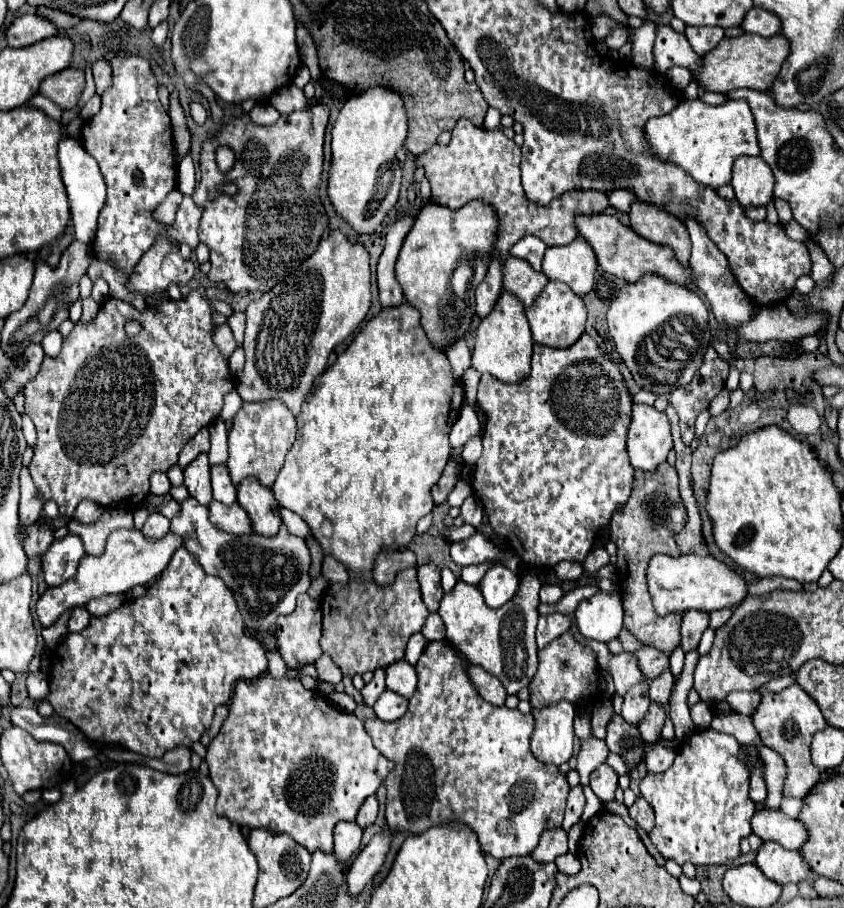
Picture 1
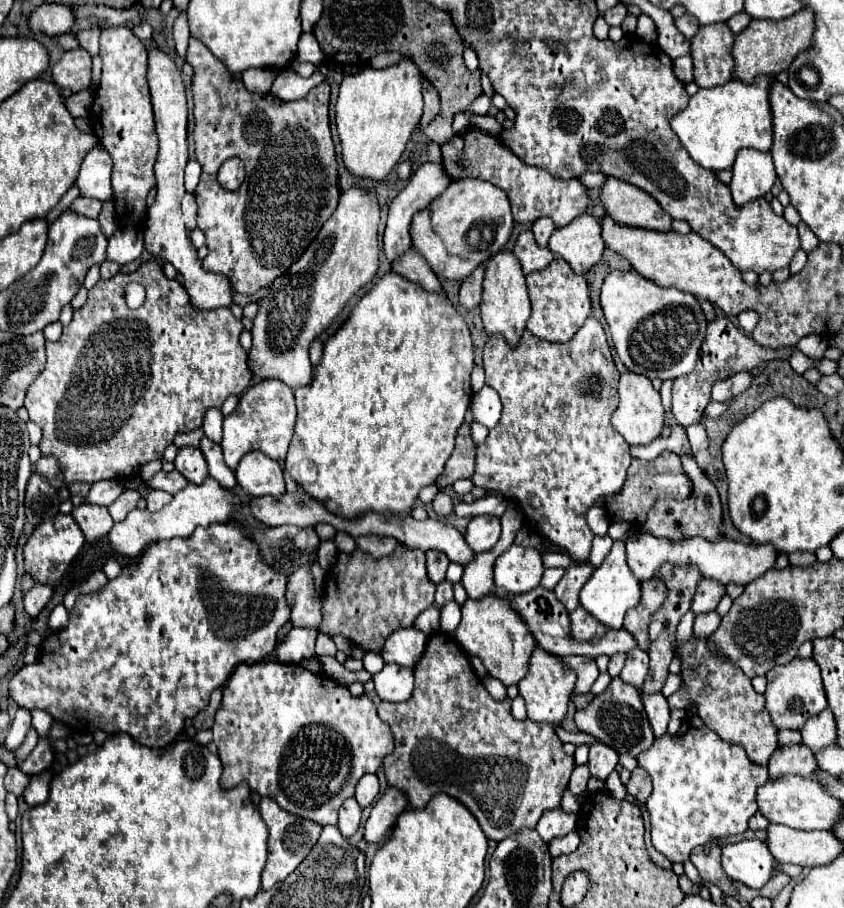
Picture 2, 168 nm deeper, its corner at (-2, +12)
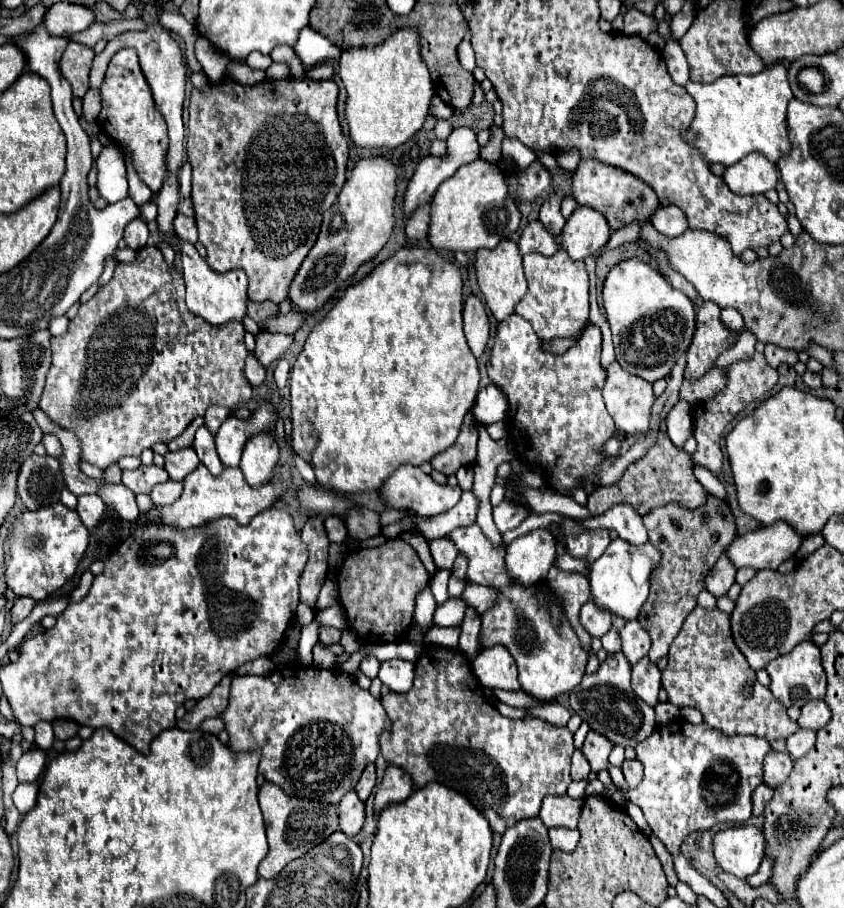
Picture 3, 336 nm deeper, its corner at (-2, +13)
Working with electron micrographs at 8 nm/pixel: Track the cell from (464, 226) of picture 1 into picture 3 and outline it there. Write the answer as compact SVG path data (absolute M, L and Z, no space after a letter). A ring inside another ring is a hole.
M476 159L472 163L462 165L450 179L446 179L438 187L436 195L432 197L428 243L434 251L476 253L478 249L494 249L518 227L520 227L520 211L508 195L502 169L496 163Z

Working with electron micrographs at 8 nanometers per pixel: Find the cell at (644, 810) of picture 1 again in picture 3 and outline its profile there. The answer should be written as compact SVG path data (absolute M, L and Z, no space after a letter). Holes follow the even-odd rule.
M634 759L634 761L624 761L622 771L624 771L624 777L626 777L628 789L636 787L636 785L642 781L642 777L644 777L644 767L640 765L638 759Z

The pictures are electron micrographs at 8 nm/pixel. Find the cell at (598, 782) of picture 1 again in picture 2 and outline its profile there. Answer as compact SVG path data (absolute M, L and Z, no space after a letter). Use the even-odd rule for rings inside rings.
M596 742L590 746L588 768L590 768L592 776L606 780L606 776L614 770L616 764L618 764L618 754L610 746L606 746L602 742Z

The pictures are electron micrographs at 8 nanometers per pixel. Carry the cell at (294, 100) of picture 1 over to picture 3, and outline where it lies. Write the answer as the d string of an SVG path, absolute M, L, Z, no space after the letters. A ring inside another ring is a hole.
M322 63L322 65L316 65L316 67L308 69L308 71L306 71L306 77L308 77L308 79L330 79L332 73L334 73L332 65Z

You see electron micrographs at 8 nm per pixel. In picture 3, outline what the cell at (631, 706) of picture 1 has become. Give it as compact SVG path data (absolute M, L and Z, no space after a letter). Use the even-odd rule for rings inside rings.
M628 621L620 631L620 637L622 637L622 653L628 657L630 665L636 665L640 657L648 655L650 637L648 633L644 633L638 621Z

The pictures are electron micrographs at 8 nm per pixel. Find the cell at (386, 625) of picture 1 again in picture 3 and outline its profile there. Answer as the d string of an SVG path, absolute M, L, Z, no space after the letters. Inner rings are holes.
M402 539L348 553L338 573L338 593L350 627L360 641L380 645L402 639L412 621L414 599L424 585L430 585L430 579L416 551Z

